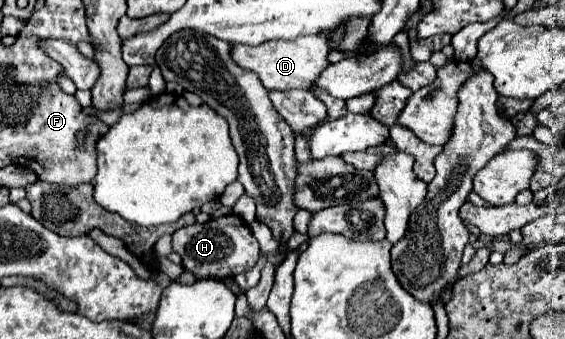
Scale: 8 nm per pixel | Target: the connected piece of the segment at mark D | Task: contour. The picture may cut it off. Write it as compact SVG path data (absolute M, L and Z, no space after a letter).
M308 35L306 39L294 39L294 41L270 41L262 43L258 47L246 47L246 45L234 45L232 47L232 59L250 71L256 71L262 85L266 89L314 89L314 83L318 75L330 65L328 53L332 51L326 43L328 39L324 35Z

